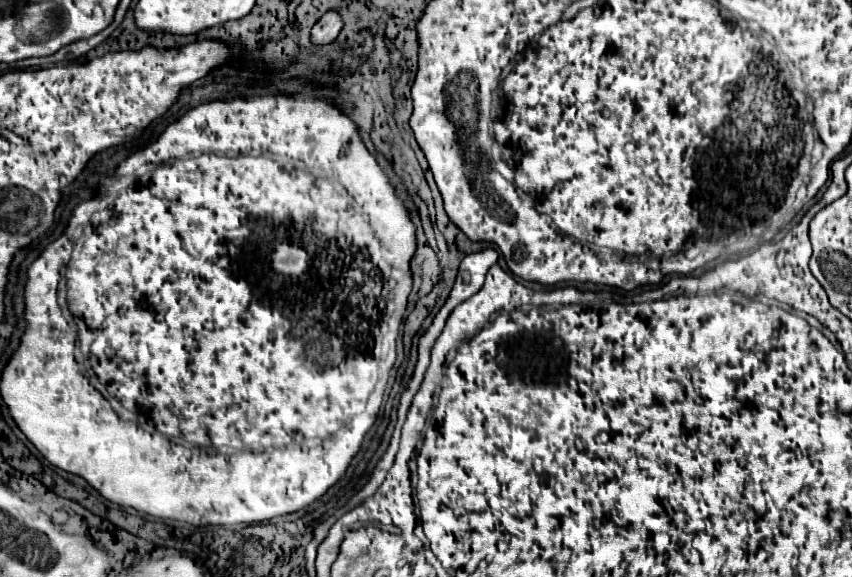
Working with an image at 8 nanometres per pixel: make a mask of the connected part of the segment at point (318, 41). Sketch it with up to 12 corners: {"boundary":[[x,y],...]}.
{"boundary":[[326,12],[312,28],[316,46],[330,44],[342,30],[338,12]]}

